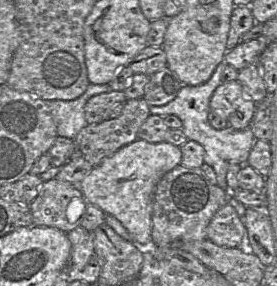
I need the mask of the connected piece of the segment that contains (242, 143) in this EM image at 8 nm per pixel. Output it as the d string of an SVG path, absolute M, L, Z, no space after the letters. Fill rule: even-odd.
M223 60L215 69L211 78L204 84L197 86L182 85L177 96L169 103L163 106L151 106L151 115L165 116L176 115L182 122L182 130L188 140L193 140L201 144L204 148L204 163L210 165L216 173L217 185L221 187L228 196L231 190L227 185L226 175L230 165L238 164L240 166L247 164L249 154L253 148L256 138L251 130L247 127L243 130L236 130L230 126L217 130L211 126L208 121L210 112L210 99L215 89L222 84L222 73L227 66L227 62Z

